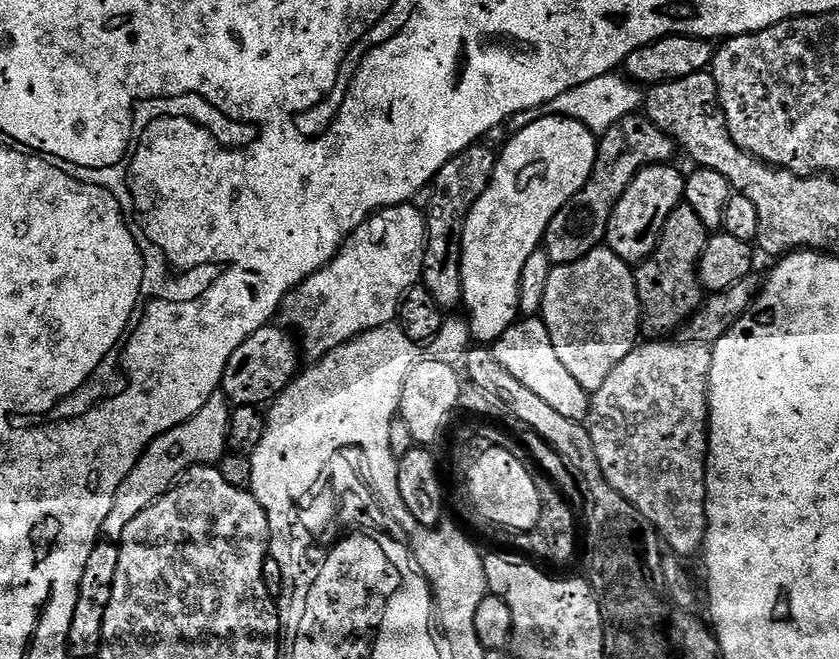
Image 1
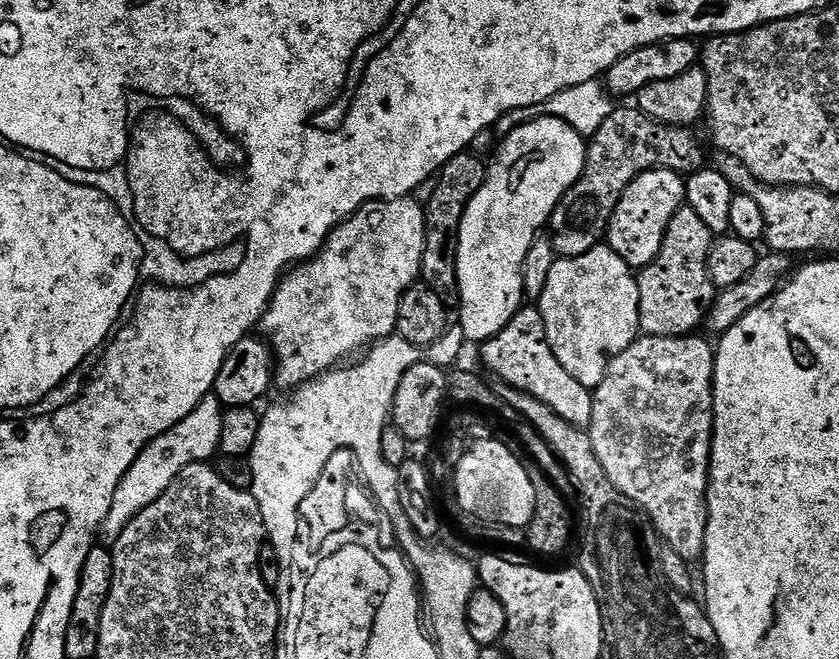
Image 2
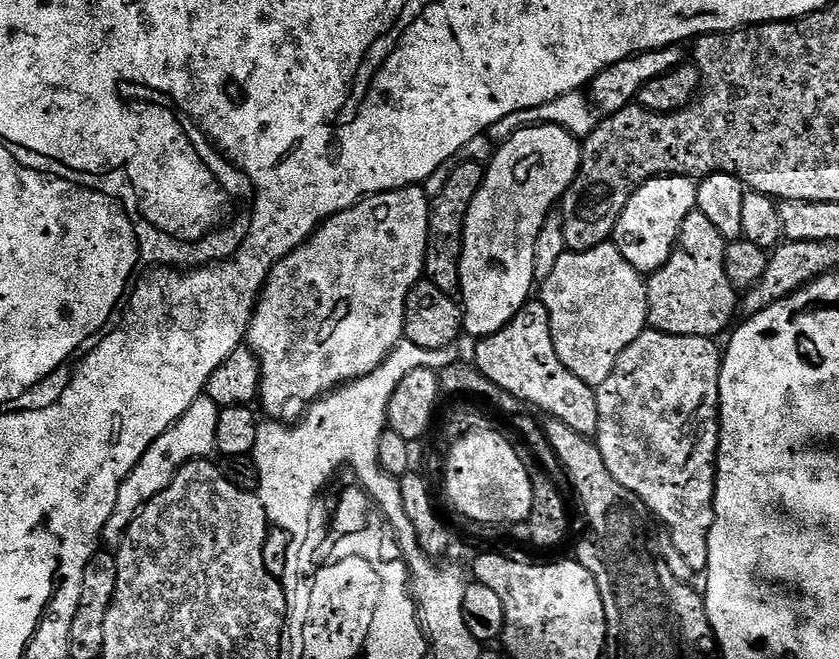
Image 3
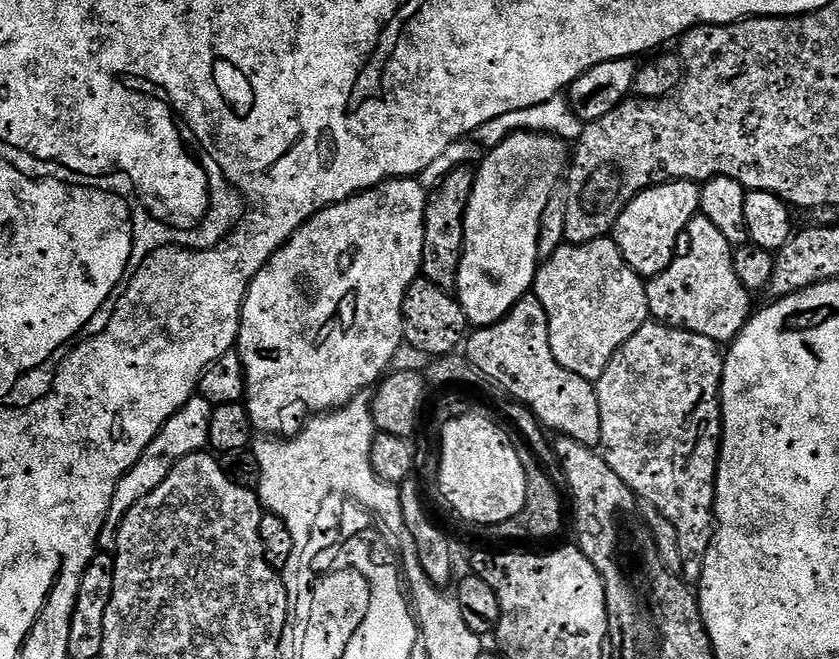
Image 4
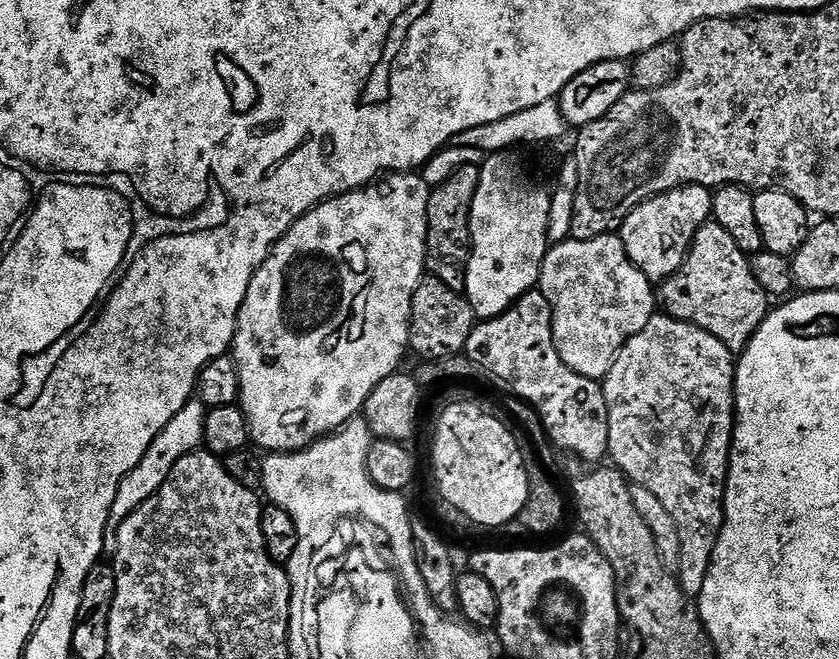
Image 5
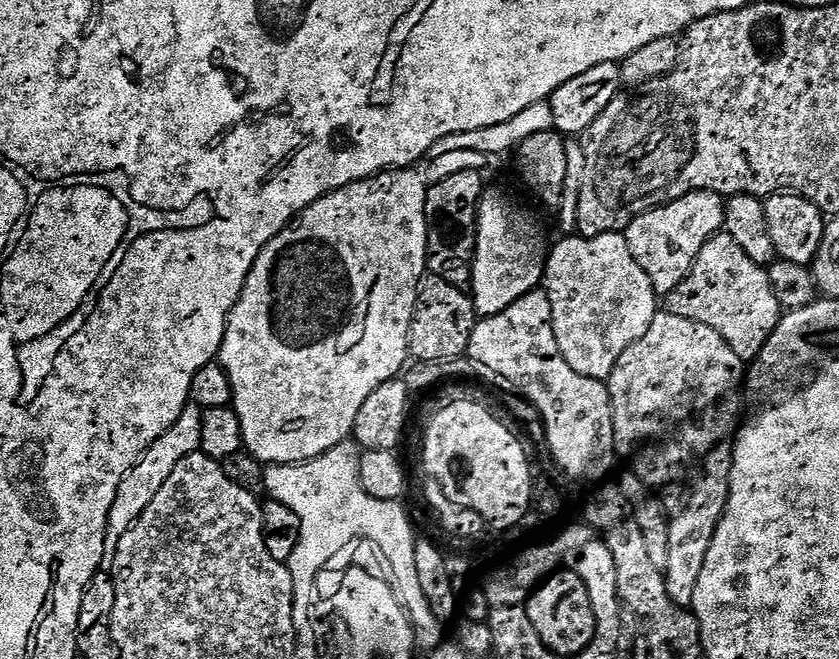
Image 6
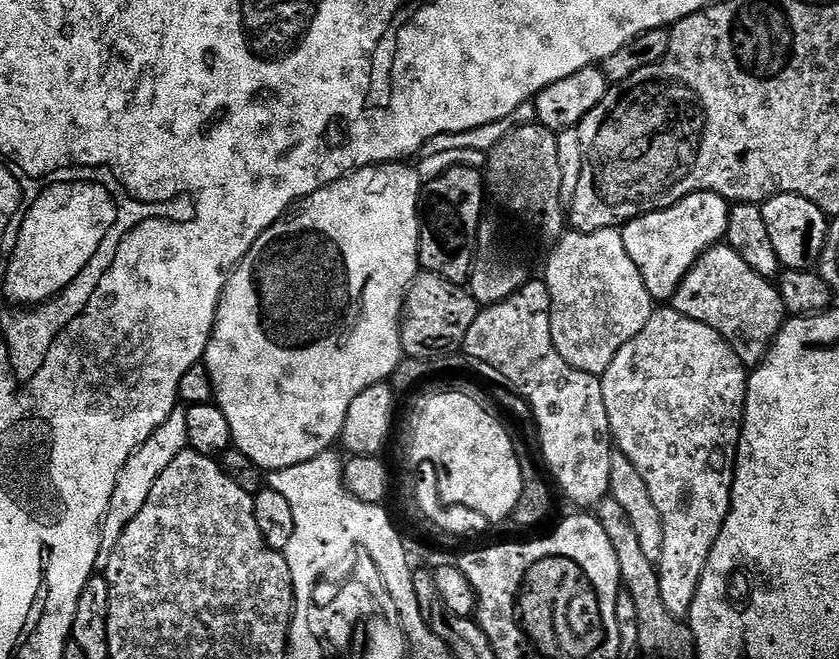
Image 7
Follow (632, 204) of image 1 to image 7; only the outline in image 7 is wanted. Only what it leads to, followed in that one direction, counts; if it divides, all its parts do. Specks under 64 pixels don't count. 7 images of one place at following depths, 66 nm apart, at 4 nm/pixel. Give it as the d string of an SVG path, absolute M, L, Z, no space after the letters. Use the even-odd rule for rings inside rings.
M695 192L674 206L647 212L623 225L626 254L638 266L653 301L668 302L686 278L686 274L709 248L716 247L728 235L729 201L716 192Z

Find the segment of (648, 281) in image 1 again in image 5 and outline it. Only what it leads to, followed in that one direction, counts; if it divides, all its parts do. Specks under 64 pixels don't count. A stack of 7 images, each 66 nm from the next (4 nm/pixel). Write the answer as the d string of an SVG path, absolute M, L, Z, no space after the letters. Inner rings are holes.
M709 222L698 230L684 265L669 280L659 285L658 308L665 316L673 316L675 320L693 324L714 334L714 338L722 341L734 354L739 354L748 345L760 323L768 317L770 297L762 290L762 286L758 286L758 278L754 278L749 257L740 249L738 242L734 242L734 238L730 238L722 226Z

